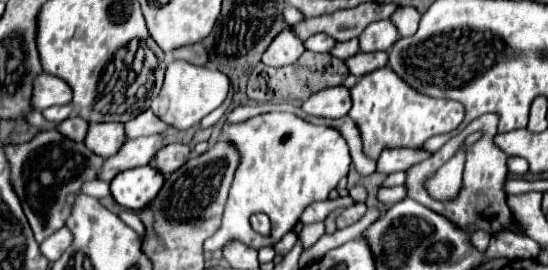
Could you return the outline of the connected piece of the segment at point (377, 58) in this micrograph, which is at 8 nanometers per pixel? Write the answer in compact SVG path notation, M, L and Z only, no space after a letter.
M377 51L377 53L359 53L359 55L353 55L345 61L347 69L351 75L355 77L361 77L361 75L367 75L375 69L381 69L381 67L387 67L387 53L385 51Z

